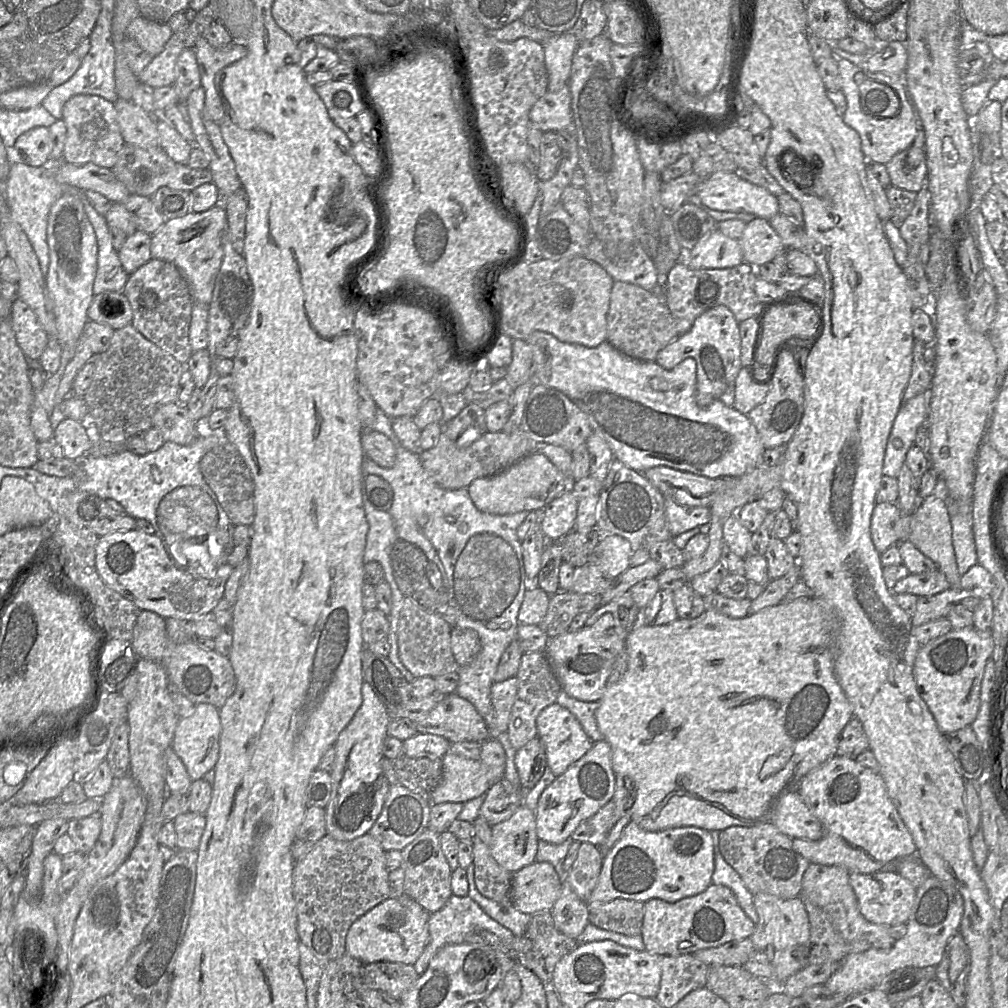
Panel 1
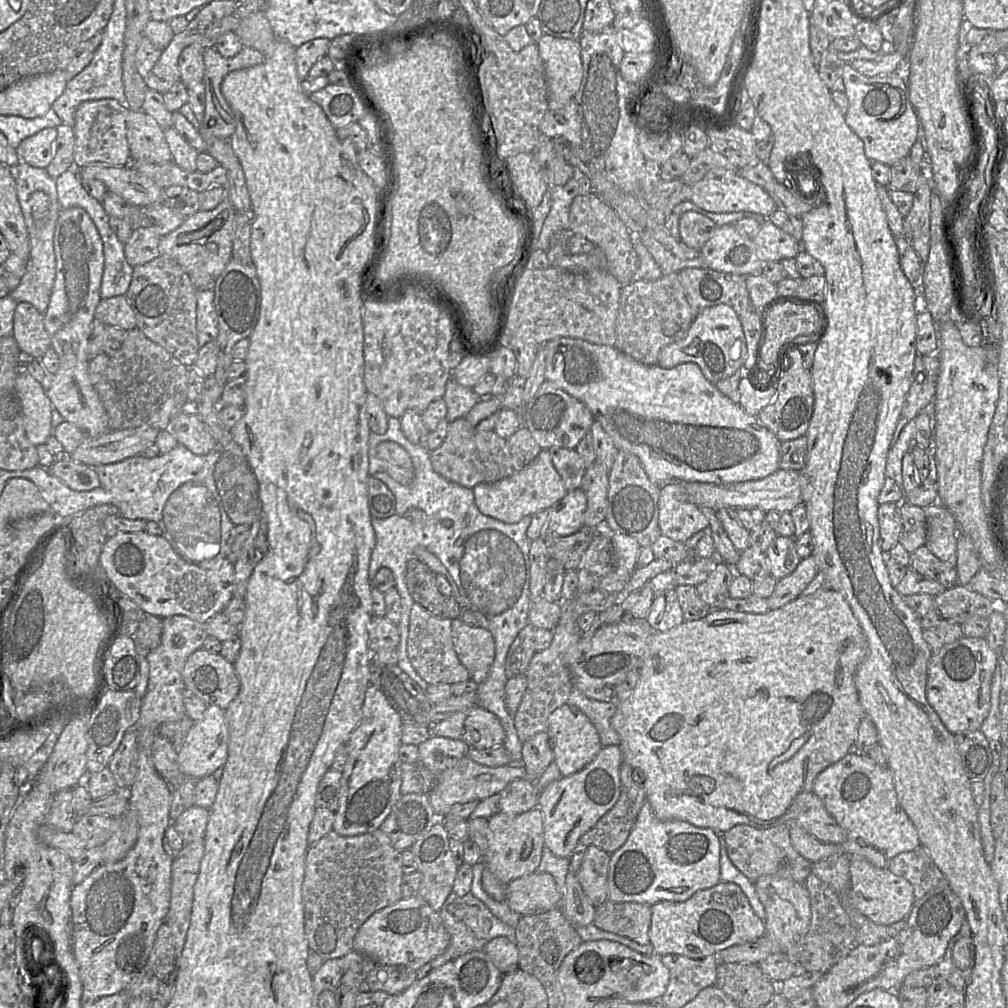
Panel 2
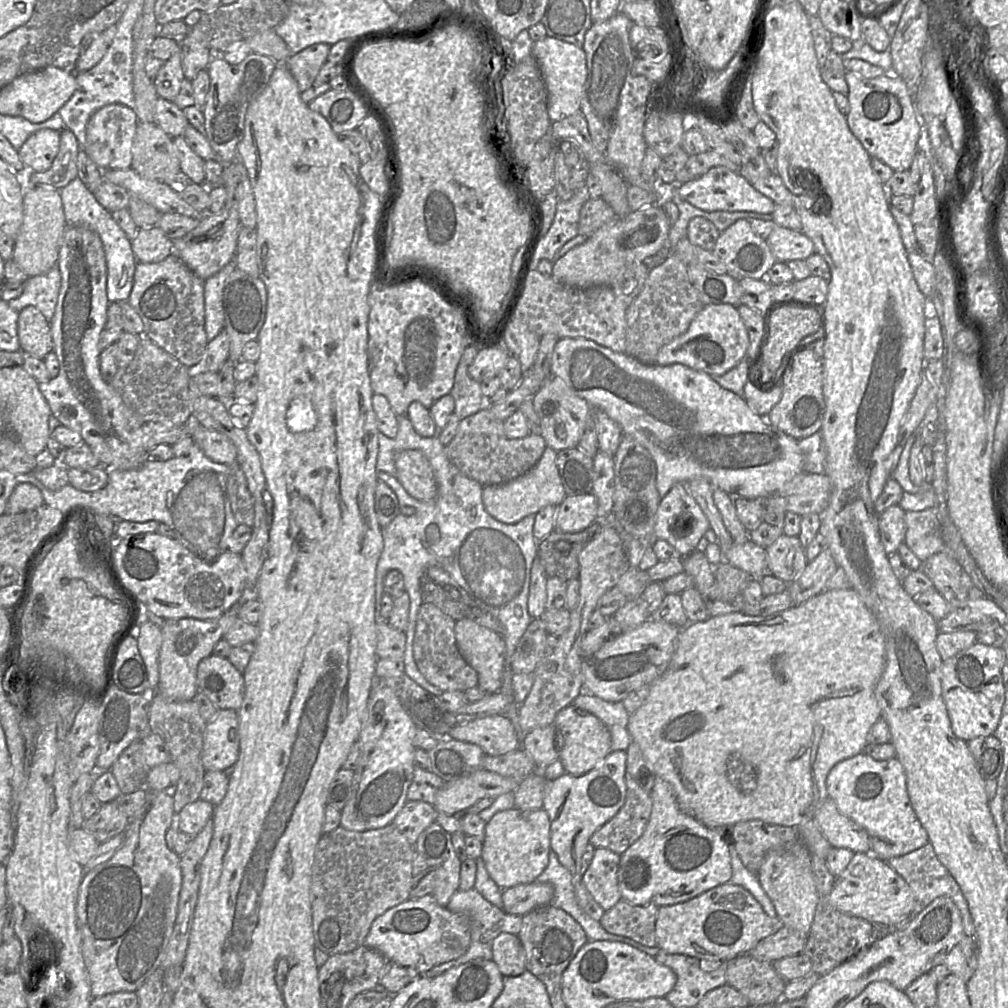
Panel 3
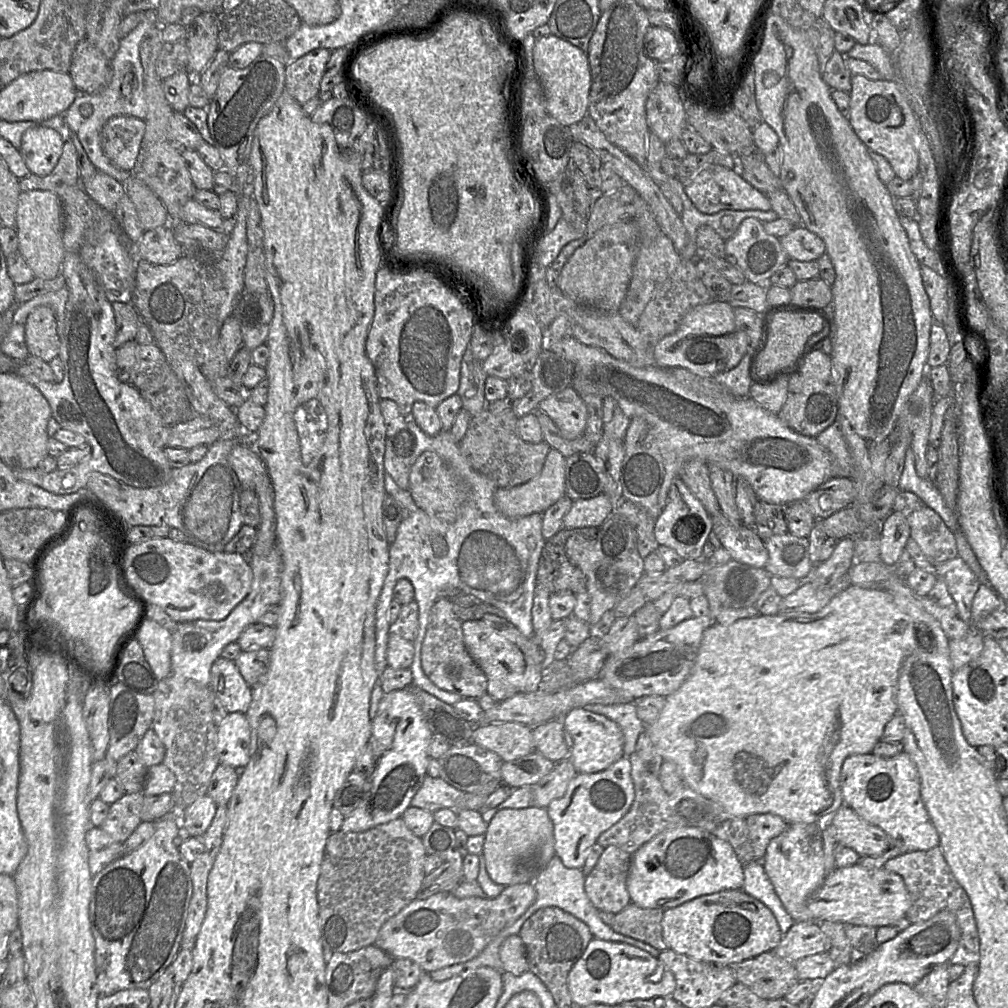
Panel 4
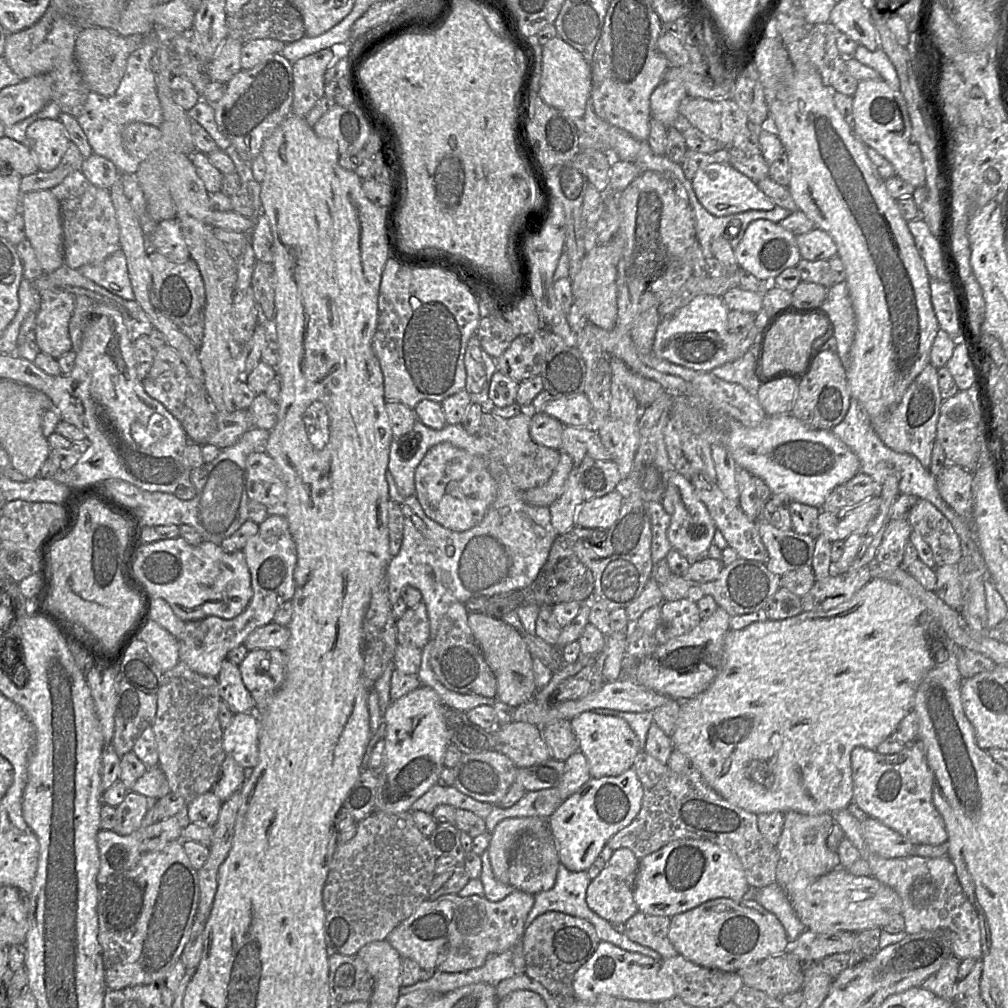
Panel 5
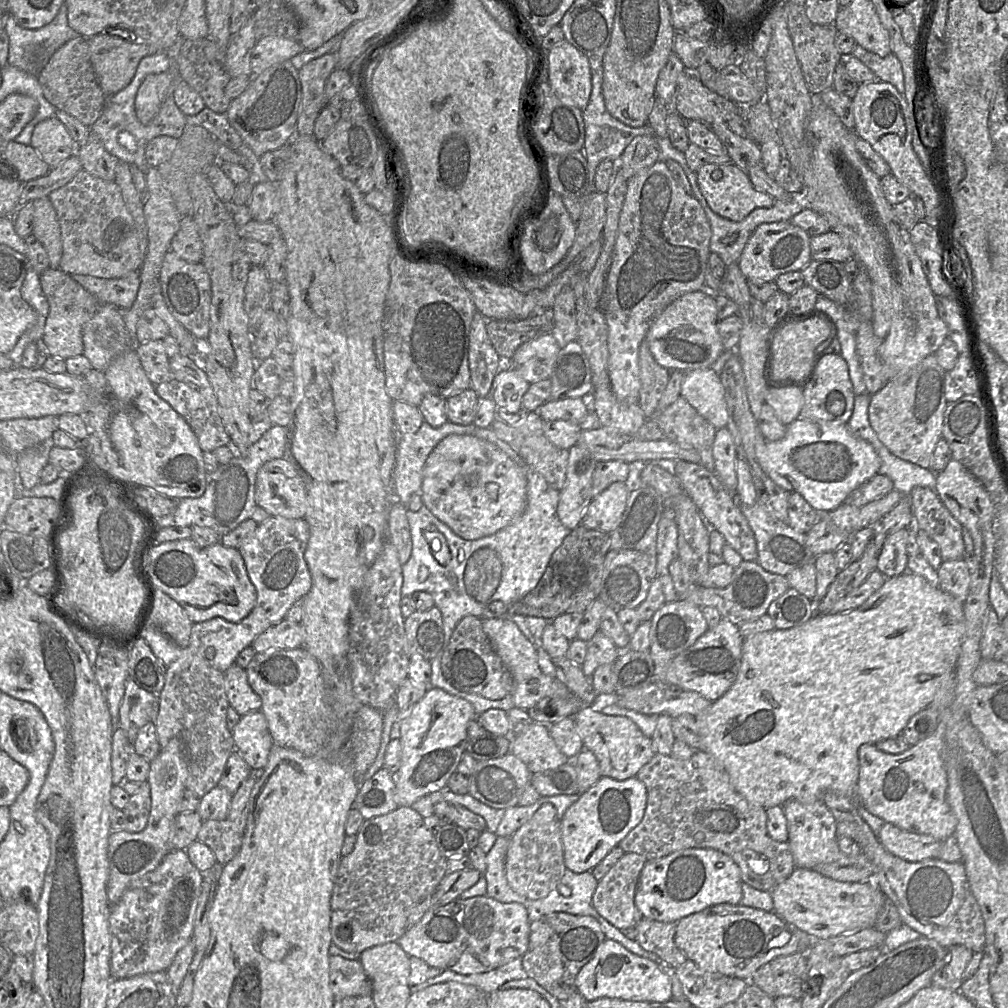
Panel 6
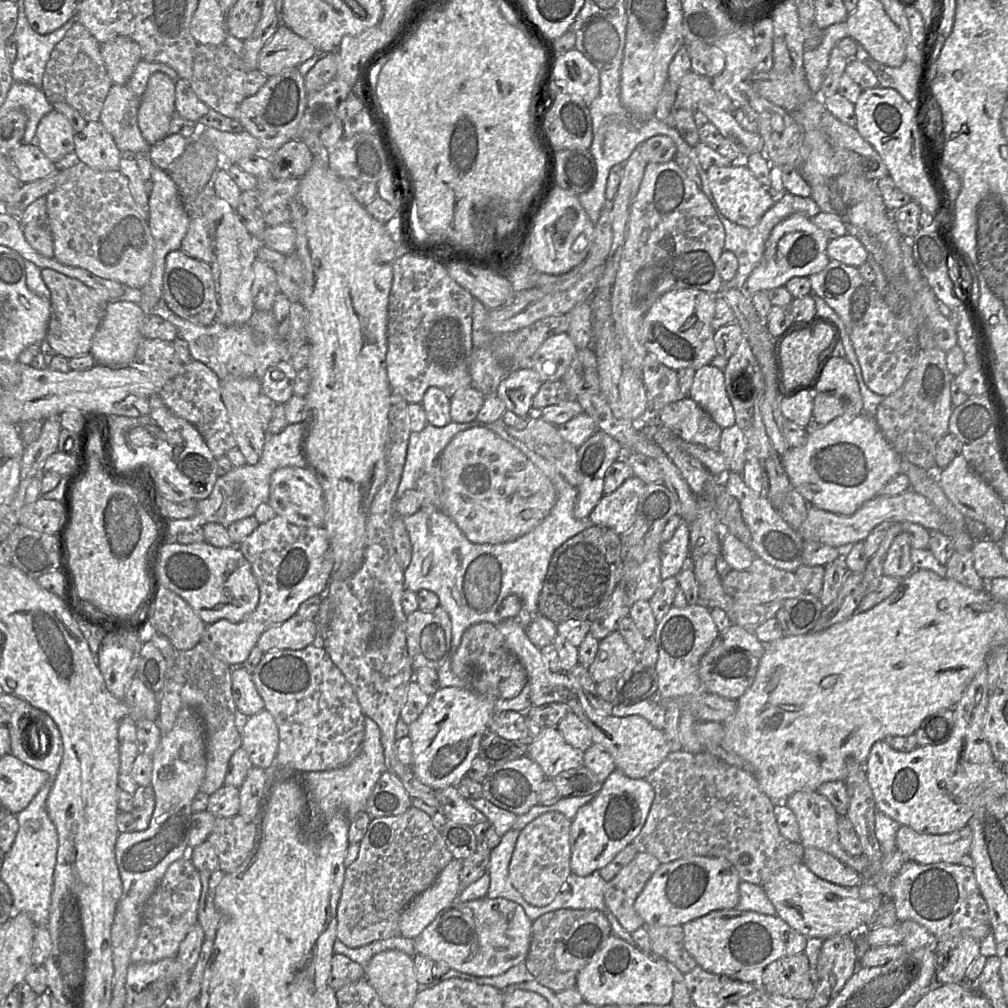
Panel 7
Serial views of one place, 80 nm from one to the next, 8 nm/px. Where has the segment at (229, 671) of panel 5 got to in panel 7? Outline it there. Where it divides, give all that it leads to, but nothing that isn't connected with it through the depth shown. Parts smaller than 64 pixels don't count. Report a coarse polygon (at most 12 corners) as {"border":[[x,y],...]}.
{"border":[[243,666],[233,667],[232,695],[247,716],[265,703]]}

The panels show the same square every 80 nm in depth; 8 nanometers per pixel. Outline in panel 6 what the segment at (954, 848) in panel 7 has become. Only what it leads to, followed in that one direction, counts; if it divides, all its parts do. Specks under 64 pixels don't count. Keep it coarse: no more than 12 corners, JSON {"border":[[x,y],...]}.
{"border":[[886,822],[877,838],[908,862],[937,859],[943,845],[932,836]]}

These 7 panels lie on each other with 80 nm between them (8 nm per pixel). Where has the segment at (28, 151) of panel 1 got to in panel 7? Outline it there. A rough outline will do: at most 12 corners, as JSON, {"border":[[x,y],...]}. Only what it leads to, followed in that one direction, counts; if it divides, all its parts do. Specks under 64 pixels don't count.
{"border":[[53,108],[34,142],[59,167],[74,160],[75,131]]}

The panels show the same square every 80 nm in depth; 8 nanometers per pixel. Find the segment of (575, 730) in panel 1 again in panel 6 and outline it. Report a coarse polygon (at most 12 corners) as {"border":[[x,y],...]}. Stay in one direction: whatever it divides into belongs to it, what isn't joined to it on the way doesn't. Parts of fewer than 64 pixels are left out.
{"border":[[591,704],[572,717],[602,777],[636,777],[656,755],[630,718]]}

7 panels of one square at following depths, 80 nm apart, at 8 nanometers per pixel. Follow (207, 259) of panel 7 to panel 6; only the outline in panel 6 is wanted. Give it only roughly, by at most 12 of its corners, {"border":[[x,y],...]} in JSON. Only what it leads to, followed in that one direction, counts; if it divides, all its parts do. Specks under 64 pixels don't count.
{"border":[[191,216],[182,217],[170,251],[201,263],[203,246]]}

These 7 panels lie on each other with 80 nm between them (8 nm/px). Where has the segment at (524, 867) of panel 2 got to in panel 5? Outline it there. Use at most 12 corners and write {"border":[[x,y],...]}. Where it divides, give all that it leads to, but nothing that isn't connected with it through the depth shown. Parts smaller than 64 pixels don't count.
{"border":[[513,817],[491,832],[487,853],[495,878],[509,884],[520,836],[544,832],[548,819]]}

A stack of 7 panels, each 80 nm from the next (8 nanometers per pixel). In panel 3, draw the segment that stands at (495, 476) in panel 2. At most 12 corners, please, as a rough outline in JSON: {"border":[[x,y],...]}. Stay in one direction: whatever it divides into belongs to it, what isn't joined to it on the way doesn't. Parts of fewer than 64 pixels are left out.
{"border":[[489,407],[460,420],[450,462],[483,486],[535,466],[547,447],[532,431],[508,438]]}

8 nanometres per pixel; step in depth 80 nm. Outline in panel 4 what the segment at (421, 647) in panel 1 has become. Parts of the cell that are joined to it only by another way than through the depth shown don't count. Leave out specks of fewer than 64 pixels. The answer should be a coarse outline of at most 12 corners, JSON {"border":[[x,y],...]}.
{"border":[[453,602],[431,608],[421,648],[439,688],[476,698],[487,677],[466,650]]}

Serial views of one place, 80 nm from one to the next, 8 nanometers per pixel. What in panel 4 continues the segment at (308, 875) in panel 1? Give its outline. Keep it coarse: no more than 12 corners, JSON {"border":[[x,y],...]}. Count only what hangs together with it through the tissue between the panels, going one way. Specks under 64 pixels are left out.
{"border":[[401,817],[331,833],[317,884],[324,948],[374,945],[416,900],[421,838]]}

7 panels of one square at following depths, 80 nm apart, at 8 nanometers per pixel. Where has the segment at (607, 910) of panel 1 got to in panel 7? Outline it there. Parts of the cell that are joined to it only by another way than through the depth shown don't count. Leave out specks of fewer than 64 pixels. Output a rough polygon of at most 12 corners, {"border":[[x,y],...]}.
{"border":[[645,925],[651,952],[686,974],[697,966],[679,926]]}

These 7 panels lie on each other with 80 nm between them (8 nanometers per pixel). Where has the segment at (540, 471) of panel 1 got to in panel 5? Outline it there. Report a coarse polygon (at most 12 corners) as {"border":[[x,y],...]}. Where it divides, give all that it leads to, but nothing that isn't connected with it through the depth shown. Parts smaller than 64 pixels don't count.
{"border":[[561,452],[548,481],[524,492],[525,502],[550,507],[561,495],[573,467]]}

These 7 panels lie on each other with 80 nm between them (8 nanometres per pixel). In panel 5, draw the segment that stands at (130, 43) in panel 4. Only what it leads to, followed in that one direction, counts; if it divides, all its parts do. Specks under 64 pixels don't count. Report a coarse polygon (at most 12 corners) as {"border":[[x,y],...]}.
{"border":[[161,45],[128,57],[115,94],[90,92],[76,118],[92,152],[121,174],[141,162],[124,149],[123,128],[159,127],[150,66]]}

